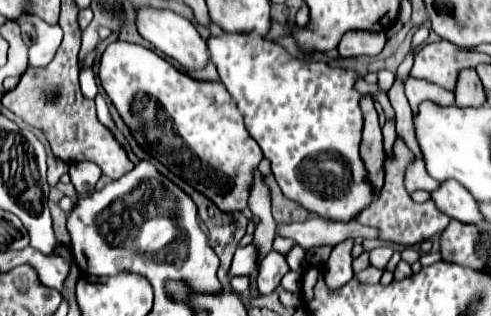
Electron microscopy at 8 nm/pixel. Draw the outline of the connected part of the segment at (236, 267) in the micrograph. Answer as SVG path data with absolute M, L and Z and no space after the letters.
M253 243L245 245L245 247L239 247L235 257L233 257L231 275L251 275L251 273L255 273L257 259L259 259L259 251Z

